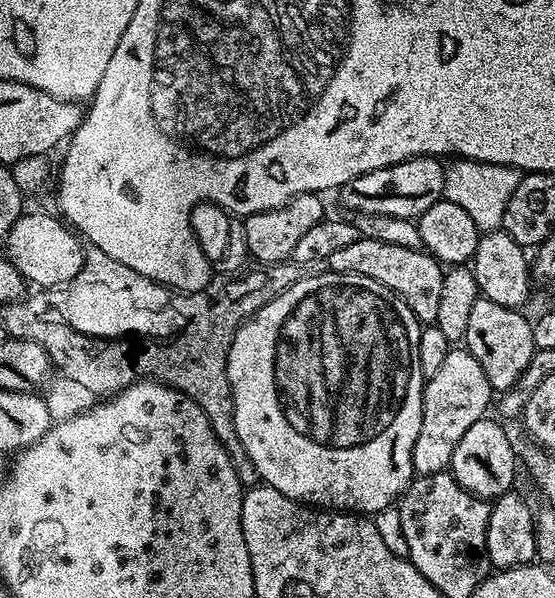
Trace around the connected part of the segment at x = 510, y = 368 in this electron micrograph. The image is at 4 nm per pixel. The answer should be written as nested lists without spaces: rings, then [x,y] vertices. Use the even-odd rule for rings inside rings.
[[[479,298],[476,306],[472,306],[472,315],[468,318],[464,347],[472,354],[472,358],[476,358],[476,362],[480,362],[491,389],[498,394],[507,392],[516,378],[524,374],[536,351],[532,342],[532,323],[529,319],[525,320],[522,314],[519,309]]]

